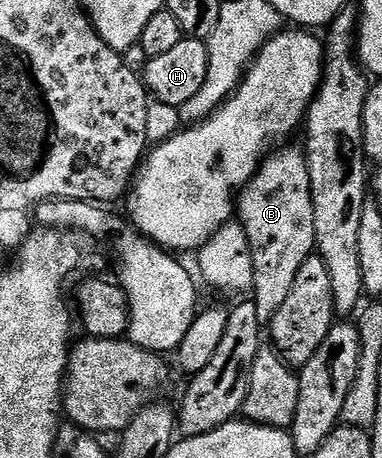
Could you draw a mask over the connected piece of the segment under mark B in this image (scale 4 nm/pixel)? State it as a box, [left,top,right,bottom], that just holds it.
[234,146,316,325]

